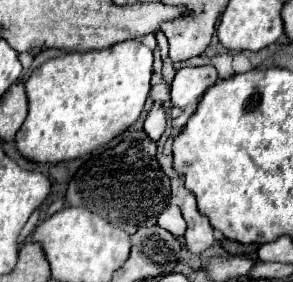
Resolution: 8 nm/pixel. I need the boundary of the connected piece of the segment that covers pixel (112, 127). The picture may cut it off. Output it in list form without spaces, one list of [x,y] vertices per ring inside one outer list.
[[[140,40],[52,58],[26,80],[28,116],[18,132],[18,152],[34,162],[76,160],[126,132],[142,114],[150,94],[152,52]]]

